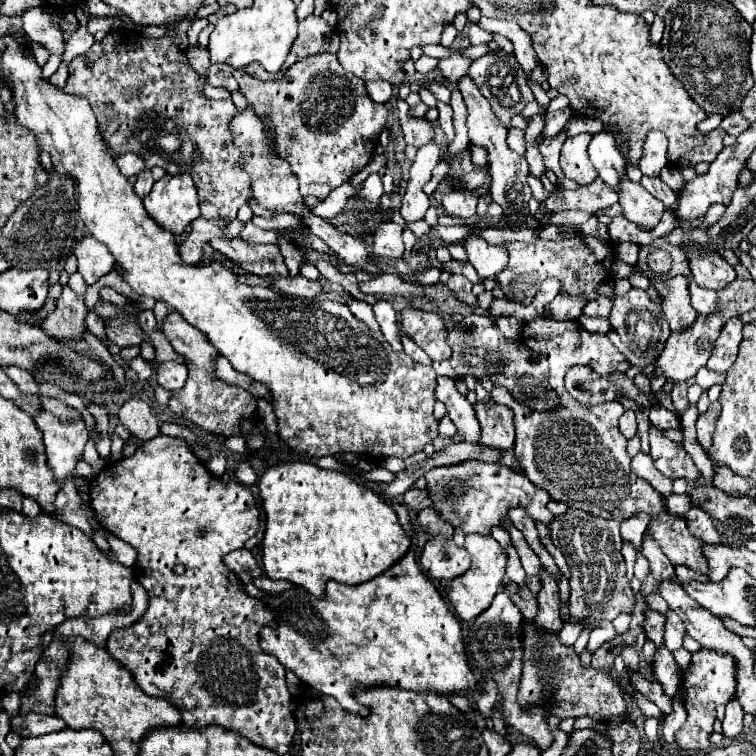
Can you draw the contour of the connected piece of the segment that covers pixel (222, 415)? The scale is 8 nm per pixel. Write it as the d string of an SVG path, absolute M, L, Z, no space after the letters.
M177 311L167 313L167 317L163 321L163 333L165 333L167 341L173 345L173 349L189 361L187 363L187 369L189 369L187 383L185 383L185 387L177 389L171 395L171 401L169 401L171 411L193 421L195 425L199 425L211 433L221 433L225 437L239 433L239 421L243 417L255 415L255 397L249 391L227 385L225 381L221 381L213 375L213 359L217 355L217 349L207 341L207 337L197 327L187 323L183 319L183 315L179 315Z

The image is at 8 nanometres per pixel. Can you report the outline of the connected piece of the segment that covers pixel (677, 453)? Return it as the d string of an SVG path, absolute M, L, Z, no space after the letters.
M651 425L649 429L649 437L651 437L651 457L655 467L667 475L669 479L677 479L677 477L685 477L687 481L695 481L701 473L695 467L693 459L689 457L689 453L683 449L681 443L669 439L663 429L657 429Z

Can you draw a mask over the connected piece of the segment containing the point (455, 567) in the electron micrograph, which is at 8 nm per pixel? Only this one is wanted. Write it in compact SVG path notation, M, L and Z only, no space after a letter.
M431 537L421 551L419 563L429 577L449 581L467 571L467 567L471 565L471 557L451 539Z

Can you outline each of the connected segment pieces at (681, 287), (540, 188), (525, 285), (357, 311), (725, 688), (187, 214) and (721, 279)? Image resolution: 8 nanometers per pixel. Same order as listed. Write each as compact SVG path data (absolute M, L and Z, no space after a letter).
M675 275L669 279L653 281L653 287L661 295L661 309L673 331L685 331L697 319L697 311L689 297L689 277Z
M529 173L529 187L531 187L531 191L533 191L533 197L539 199L539 201L545 201L545 199L552 194L551 191L545 189L545 185L541 183L541 179L537 179L537 177L531 175L531 173Z
M599 223L597 235L587 235L581 229L577 229L571 237L559 241L511 243L507 245L507 251L509 251L509 263L497 275L497 279L501 281L501 289L509 299L521 301L525 297L535 297L539 285L545 279L555 277L561 281L561 295L585 297L591 301L599 297L599 285L611 279L611 265L615 261L617 245L611 241L607 227Z
M351 299L349 301L349 309L355 317L359 317L363 323L367 323L373 331L379 331L379 325L373 317L373 311L371 311L371 305L367 301L359 301L359 299Z
M701 649L699 653L693 653L691 667L687 669L687 675L683 675L683 691L687 721L677 731L677 741L685 751L707 751L711 749L715 711L719 705L729 703L735 693L735 665L731 655L719 655L711 649Z
M187 173L165 175L155 181L151 193L143 199L143 205L159 227L173 231L175 235L181 235L185 227L201 215L195 183Z
M687 249L687 257L689 257L693 281L703 289L719 291L737 279L735 269L717 253L699 255L697 251Z

